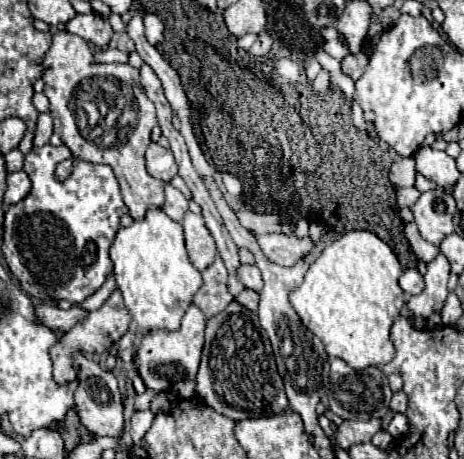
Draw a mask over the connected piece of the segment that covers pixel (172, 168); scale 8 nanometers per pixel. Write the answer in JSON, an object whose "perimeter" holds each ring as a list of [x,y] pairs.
{"perimeter":[[[150,143],[146,151],[146,169],[152,177],[160,181],[170,181],[178,175],[178,165],[170,149],[160,147],[158,143]]]}

